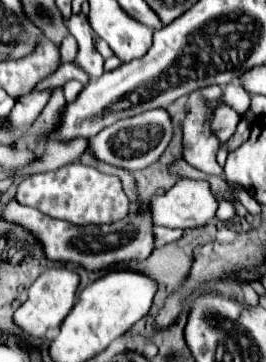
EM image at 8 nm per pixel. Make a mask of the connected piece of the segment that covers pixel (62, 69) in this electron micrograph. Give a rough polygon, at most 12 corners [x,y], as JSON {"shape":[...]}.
{"shape":[[67,62],[53,76],[39,82],[33,90],[59,88],[69,80],[87,84],[79,66]]}

